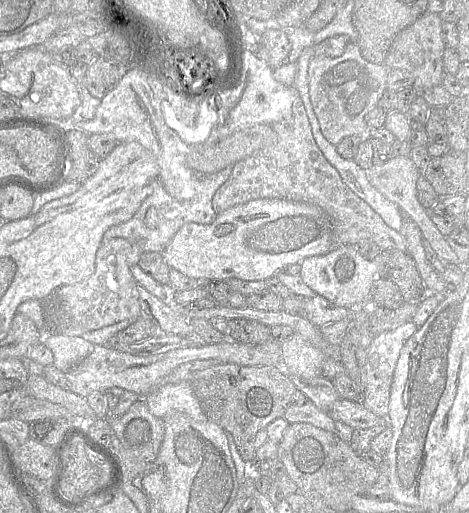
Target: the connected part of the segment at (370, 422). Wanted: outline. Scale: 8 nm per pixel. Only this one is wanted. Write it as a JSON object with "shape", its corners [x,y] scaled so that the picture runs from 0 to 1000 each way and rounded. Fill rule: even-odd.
{"shape":[[[729,776],[708,789],[699,805],[712,821],[727,821],[753,836],[789,834],[825,819],[783,797],[772,784]]]}

